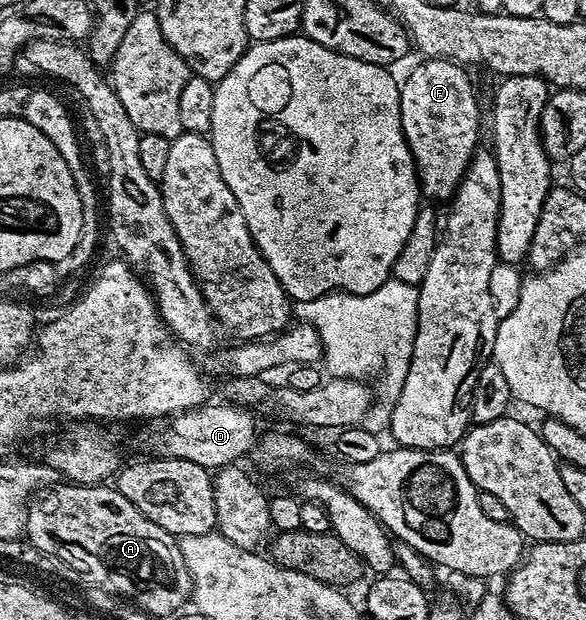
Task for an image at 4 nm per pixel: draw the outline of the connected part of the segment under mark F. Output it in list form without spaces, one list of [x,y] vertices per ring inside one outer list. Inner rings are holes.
[[[426,58],[400,86],[400,120],[414,153],[423,195],[449,200],[480,146],[480,107],[467,67],[447,58]]]

